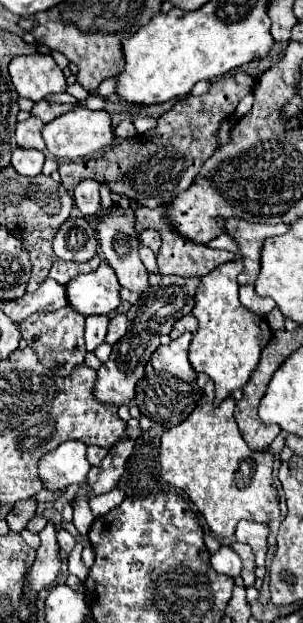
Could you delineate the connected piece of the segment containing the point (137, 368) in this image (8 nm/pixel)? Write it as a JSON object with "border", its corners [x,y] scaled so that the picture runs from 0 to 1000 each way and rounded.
{"border":[[[551,441],[518,457],[498,457],[479,470],[465,470],[459,483],[419,499],[426,522],[413,541],[373,554],[366,573],[320,592],[320,608],[307,621],[314,644],[380,653],[432,647],[432,640],[446,637],[446,618],[472,605],[472,592],[498,576],[505,563],[525,557],[525,541],[558,535],[584,512],[630,502],[650,457],[657,448],[591,448]]]}

